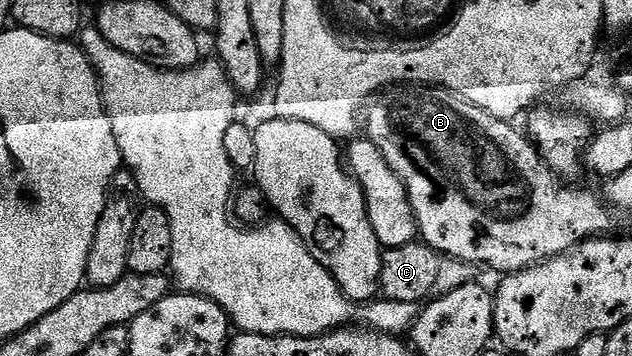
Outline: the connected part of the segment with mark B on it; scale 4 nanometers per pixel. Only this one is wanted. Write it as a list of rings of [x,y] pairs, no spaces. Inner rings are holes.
[[[419,84],[386,87],[384,91],[368,101],[363,112],[364,135],[381,151],[383,158],[387,158],[387,166],[391,166],[391,170],[395,170],[395,174],[399,174],[399,178],[409,195],[411,210],[417,219],[420,239],[442,257],[462,260],[464,264],[474,266],[486,264],[487,267],[501,272],[500,274],[522,272],[524,268],[532,268],[534,264],[542,264],[545,260],[552,260],[555,256],[563,256],[567,252],[574,251],[585,240],[601,238],[612,233],[609,231],[613,228],[614,213],[606,201],[598,193],[597,197],[593,192],[584,192],[581,188],[573,188],[577,186],[563,186],[559,177],[545,165],[545,160],[537,151],[532,139],[524,131],[521,131],[522,133],[516,132],[513,127],[514,125],[510,121],[495,118],[491,114],[487,114],[487,110],[479,110],[479,106],[469,104],[449,88]]]

